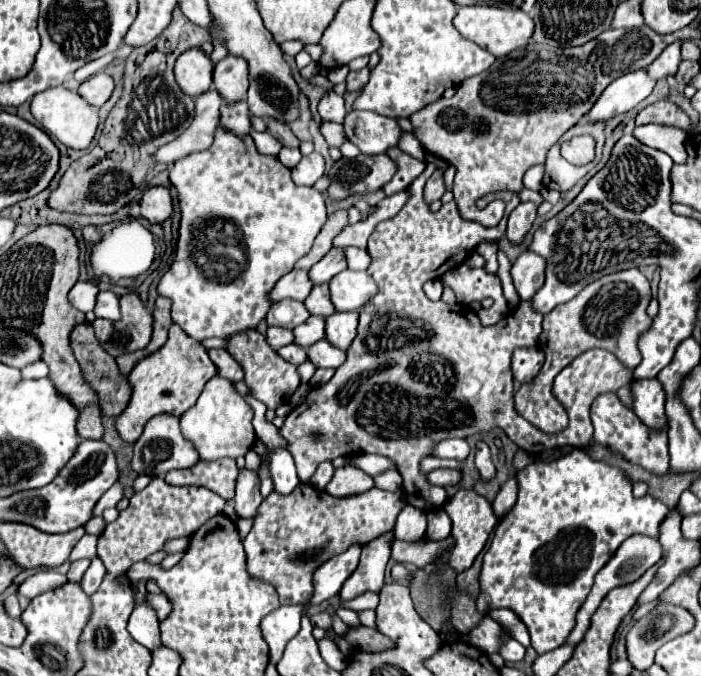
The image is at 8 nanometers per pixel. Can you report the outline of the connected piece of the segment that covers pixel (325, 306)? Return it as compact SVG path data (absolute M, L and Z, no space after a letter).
M317 284L313 286L311 294L305 300L305 306L309 308L311 314L321 314L321 316L331 316L335 312L335 306L329 298L329 284Z

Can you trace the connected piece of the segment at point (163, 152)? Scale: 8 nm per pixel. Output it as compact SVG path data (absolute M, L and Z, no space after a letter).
M211 86L207 92L199 94L195 98L193 124L177 140L159 148L159 152L155 156L157 162L173 164L181 156L207 150L213 144L213 136L215 136L215 130L219 124L219 106L221 104L223 104L223 98L215 86Z

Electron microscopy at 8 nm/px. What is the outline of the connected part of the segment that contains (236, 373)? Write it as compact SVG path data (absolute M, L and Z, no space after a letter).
M209 350L209 358L217 364L219 376L223 376L227 380L233 380L233 382L243 380L243 368L235 362L233 356L229 356L229 352L225 352L225 350Z

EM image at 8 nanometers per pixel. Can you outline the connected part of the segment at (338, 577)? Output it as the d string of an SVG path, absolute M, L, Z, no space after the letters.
M353 546L341 556L335 556L333 560L327 560L313 576L313 586L315 594L311 602L323 602L327 598L333 598L335 592L339 594L343 582L349 578L349 574L357 568L359 564L359 554L361 546Z

